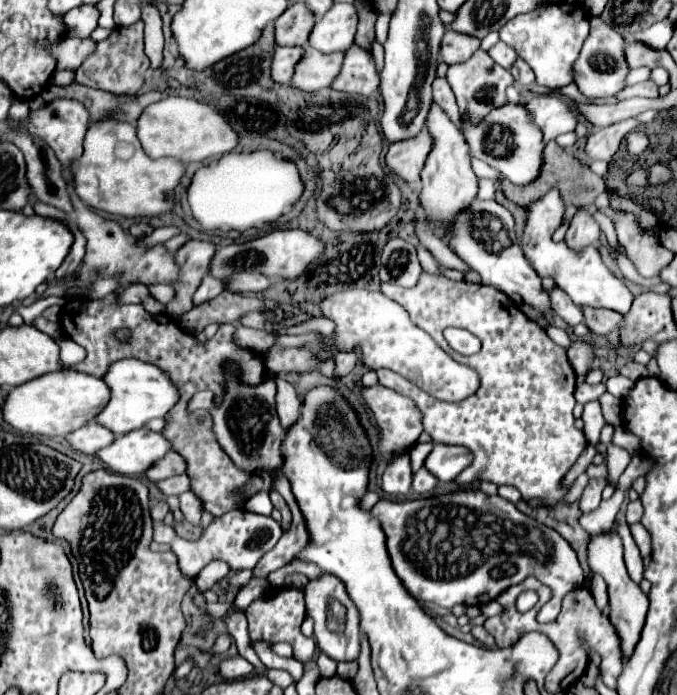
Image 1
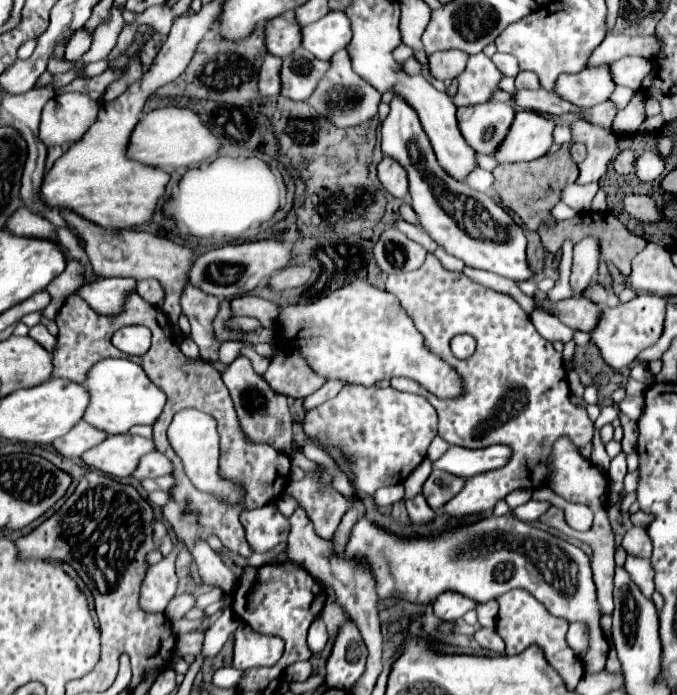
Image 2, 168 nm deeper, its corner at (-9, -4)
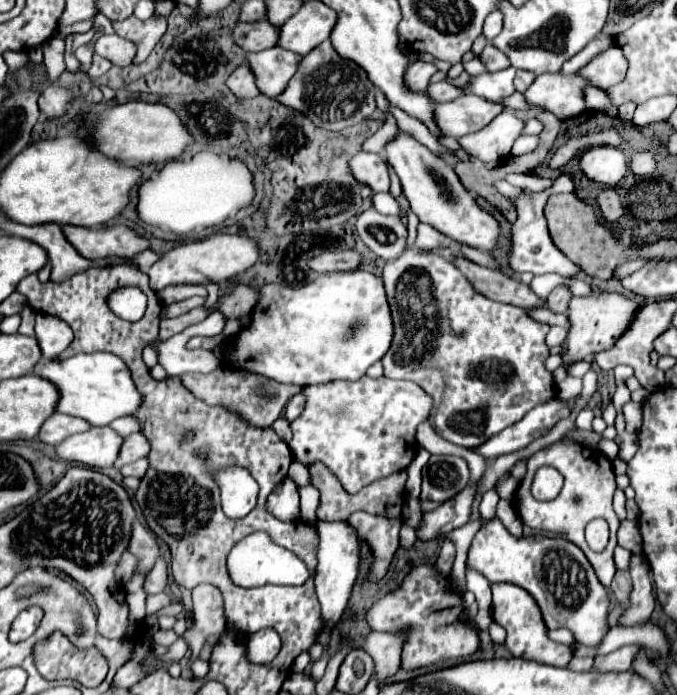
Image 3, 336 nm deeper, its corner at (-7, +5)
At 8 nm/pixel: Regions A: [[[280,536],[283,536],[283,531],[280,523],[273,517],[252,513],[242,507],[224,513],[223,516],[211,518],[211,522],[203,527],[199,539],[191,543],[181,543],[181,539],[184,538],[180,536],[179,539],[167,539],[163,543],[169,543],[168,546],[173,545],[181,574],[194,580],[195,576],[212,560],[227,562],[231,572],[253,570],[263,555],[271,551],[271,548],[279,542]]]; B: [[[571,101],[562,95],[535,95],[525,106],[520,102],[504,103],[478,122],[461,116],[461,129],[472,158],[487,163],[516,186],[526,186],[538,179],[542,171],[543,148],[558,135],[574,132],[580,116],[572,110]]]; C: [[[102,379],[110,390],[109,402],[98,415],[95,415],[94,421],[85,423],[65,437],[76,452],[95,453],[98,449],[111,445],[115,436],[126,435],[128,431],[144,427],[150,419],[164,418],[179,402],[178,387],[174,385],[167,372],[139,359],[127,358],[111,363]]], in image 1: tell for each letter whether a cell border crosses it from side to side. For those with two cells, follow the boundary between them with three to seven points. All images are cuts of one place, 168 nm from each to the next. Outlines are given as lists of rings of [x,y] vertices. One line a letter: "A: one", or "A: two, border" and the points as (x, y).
A: one
B: two, border (524, 106), (531, 121), (541, 132), (544, 144)
C: two, border (94, 421), (102, 424), (116, 435)

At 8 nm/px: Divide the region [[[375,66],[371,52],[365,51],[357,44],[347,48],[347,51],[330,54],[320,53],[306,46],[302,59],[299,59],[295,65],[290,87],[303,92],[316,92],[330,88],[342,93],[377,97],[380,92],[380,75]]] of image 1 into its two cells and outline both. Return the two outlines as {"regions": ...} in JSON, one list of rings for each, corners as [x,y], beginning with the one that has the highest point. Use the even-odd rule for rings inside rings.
{"regions":[[[[353,44],[344,51],[343,64],[330,89],[342,93],[377,97],[380,92],[380,75],[375,66],[371,52]]],[[[306,46],[302,59],[295,65],[290,87],[303,92],[330,88],[343,64],[343,56],[344,52],[326,54]]]]}

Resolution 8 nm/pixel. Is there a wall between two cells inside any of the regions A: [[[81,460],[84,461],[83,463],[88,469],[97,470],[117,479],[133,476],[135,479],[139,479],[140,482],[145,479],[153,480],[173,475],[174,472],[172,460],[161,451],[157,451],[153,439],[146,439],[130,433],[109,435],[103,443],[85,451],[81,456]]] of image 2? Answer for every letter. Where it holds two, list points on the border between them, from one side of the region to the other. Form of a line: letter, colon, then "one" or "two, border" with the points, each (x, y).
A: two, border (156, 450), (146, 454), (139, 461), (133, 475)

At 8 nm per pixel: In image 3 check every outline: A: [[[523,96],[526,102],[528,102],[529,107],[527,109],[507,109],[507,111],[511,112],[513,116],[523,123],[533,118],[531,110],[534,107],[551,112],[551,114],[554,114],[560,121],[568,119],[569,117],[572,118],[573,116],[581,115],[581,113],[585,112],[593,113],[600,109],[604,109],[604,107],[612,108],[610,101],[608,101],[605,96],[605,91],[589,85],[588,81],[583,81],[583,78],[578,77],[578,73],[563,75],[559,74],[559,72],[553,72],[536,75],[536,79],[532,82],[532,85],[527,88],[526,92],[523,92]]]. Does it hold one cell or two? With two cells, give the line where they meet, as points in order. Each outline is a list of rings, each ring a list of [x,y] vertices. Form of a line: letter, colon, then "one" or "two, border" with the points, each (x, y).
A: two, border (589, 85), (586, 85), (581, 92), (582, 101), (587, 111)

